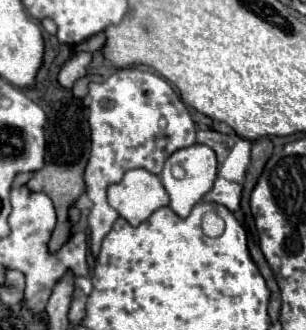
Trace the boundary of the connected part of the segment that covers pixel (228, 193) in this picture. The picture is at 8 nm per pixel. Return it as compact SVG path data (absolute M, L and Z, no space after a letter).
M217 178L215 186L211 188L211 192L207 192L203 196L205 202L215 202L215 204L223 204L225 208L229 208L231 212L235 212L239 208L241 202L241 184L237 182L229 182L225 178Z

